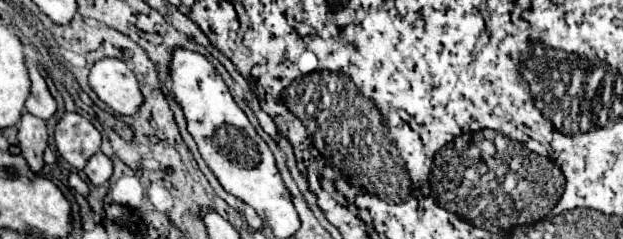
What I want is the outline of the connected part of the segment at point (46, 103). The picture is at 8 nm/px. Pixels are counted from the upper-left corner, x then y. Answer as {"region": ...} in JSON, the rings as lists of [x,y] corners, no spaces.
{"region":[[[25,59],[27,61],[27,71],[29,71],[29,79],[31,79],[31,95],[29,99],[25,101],[25,109],[29,113],[33,113],[35,117],[41,117],[41,119],[49,119],[53,117],[53,113],[57,111],[57,105],[55,105],[55,99],[51,97],[49,89],[47,89],[47,83],[45,79],[41,77],[41,73],[37,71],[35,63],[31,59]]]}

